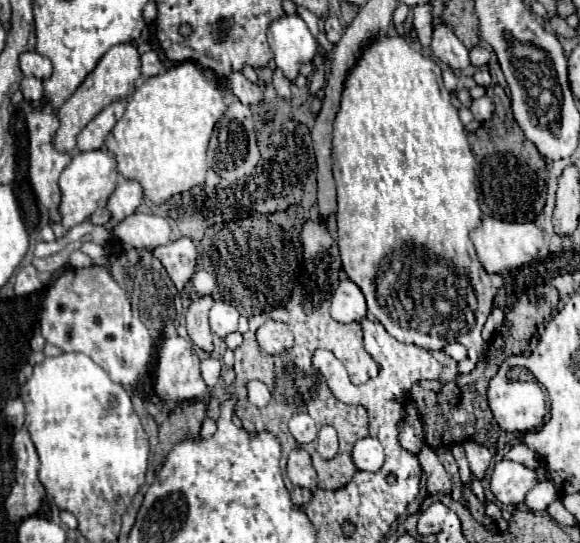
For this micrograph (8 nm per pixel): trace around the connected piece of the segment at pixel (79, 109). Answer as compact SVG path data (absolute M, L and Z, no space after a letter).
M122 43L112 47L102 55L98 65L88 73L88 77L82 81L82 85L62 103L62 107L56 111L60 127L54 135L54 149L60 153L72 153L76 149L76 137L78 133L106 107L110 101L120 101L122 97L130 97L134 91L134 81L140 77L140 65L138 65L140 53L132 43Z

